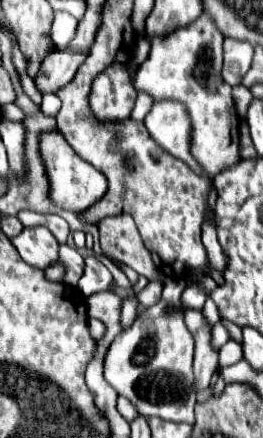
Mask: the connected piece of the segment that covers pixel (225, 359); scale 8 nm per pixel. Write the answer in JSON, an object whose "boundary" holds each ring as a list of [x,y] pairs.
{"boundary":[[[227,341],[221,349],[219,349],[219,365],[221,367],[229,367],[233,363],[237,363],[241,359],[241,345],[237,341]]]}

